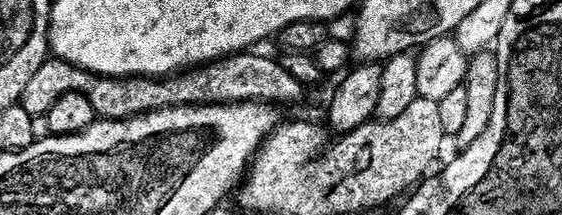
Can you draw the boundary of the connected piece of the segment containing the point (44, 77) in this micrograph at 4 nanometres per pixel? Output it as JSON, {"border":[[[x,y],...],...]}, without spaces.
{"border":[[[258,52],[229,54],[203,66],[161,78],[109,78],[107,74],[93,74],[62,58],[50,56],[40,64],[40,68],[36,68],[36,72],[32,72],[28,84],[24,84],[20,104],[30,115],[45,114],[56,100],[60,100],[60,96],[80,92],[88,96],[88,104],[92,104],[99,119],[131,118],[169,106],[207,106],[213,102],[294,102],[304,93],[302,82],[285,70],[277,57],[254,53]]]}

